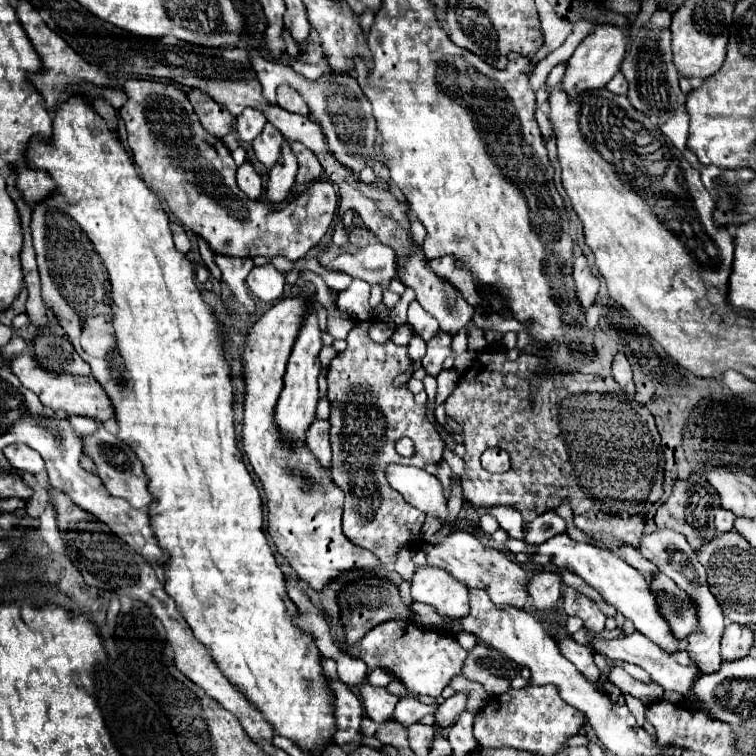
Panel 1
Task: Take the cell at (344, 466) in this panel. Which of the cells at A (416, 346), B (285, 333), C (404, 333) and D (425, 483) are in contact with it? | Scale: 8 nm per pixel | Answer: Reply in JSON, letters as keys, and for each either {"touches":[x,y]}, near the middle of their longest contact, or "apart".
{"A":{"touches":[409,355]},"B":{"touches":[341,520]},"C":{"touches":[397,344]},"D":{"touches":[397,490]}}

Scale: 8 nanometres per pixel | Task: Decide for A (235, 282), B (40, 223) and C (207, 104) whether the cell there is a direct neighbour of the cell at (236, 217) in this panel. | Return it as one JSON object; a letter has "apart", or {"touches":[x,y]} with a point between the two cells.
{"A":{"touches":[233,256]},"B":{"touches":[148,186]},"C":{"touches":[200,119]}}

